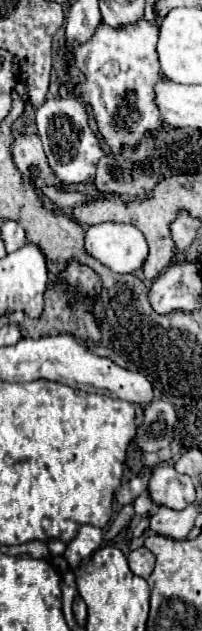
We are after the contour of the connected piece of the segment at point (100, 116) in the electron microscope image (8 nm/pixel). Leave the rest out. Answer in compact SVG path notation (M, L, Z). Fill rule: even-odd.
M144 19L124 29L112 29L102 23L88 45L76 45L76 65L84 69L88 85L84 89L72 89L72 95L82 97L92 109L96 129L112 153L120 153L124 143L136 145L150 129L168 127L156 117L156 105L152 105L152 81L160 73L156 41L158 25Z

